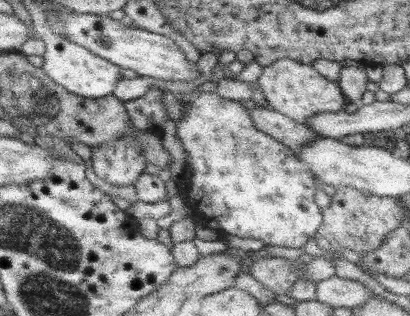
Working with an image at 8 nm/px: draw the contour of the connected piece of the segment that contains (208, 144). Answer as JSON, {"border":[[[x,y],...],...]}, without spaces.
{"border":[[[208,91],[202,95],[198,92],[194,92],[189,95],[185,95],[184,100],[185,117],[179,122],[178,136],[184,143],[184,149],[187,153],[187,157],[190,158],[190,162],[184,171],[184,174],[177,178],[183,186],[183,199],[186,202],[187,208],[193,208],[194,215],[198,225],[207,225],[207,227],[213,227],[217,231],[225,231],[226,234],[239,236],[242,238],[255,238],[261,239],[268,245],[279,245],[281,247],[305,247],[311,237],[316,237],[319,230],[322,229],[324,221],[326,221],[326,215],[324,209],[319,207],[317,203],[317,179],[315,174],[311,171],[311,168],[298,159],[298,154],[292,147],[289,147],[286,143],[275,139],[273,135],[269,135],[266,131],[261,131],[255,125],[255,118],[251,116],[251,110],[247,109],[243,103],[238,100],[231,100],[227,98],[221,98],[219,94]]]}

